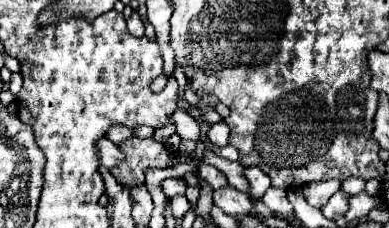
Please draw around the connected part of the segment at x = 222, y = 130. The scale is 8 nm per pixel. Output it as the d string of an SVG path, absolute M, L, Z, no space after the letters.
M219 121L219 123L215 123L211 129L209 129L209 141L215 145L215 147L225 147L228 145L229 139L229 127L223 123L223 121Z

